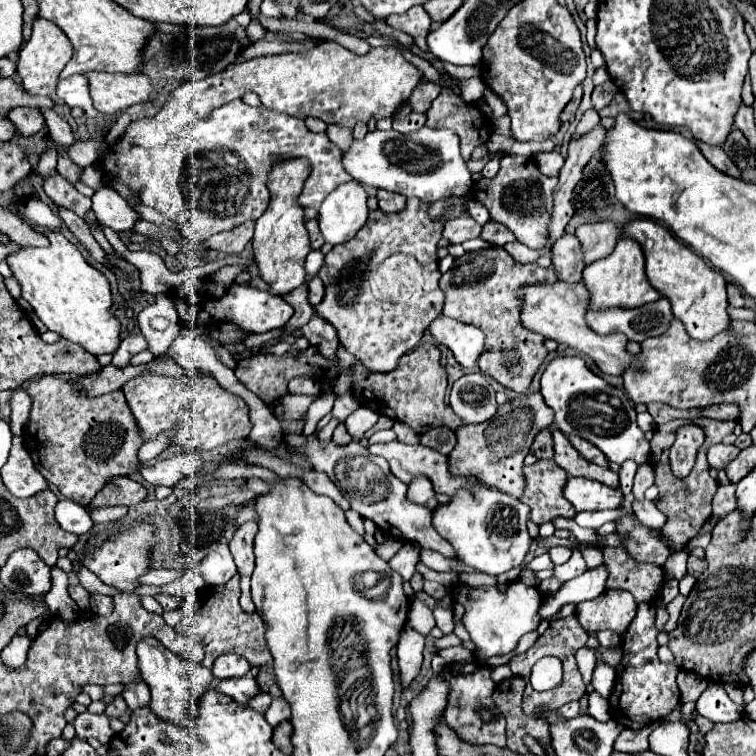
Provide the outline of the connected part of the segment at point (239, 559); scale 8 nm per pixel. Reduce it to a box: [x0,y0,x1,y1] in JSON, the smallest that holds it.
[230,521,258,613]

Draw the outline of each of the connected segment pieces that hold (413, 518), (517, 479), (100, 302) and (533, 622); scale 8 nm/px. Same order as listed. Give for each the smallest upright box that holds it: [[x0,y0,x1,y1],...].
[[288,435,456,557],[448,393,552,497],[6,231,120,355],[454,579,542,665]]

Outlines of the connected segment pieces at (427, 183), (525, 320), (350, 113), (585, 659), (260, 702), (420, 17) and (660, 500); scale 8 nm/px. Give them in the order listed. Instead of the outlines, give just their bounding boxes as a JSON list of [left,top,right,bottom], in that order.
[[342,125,472,203],[516,279,638,375],[102,41,420,211],[576,647,600,685],[248,691,270,713],[386,7,432,51],[650,421,718,549]]

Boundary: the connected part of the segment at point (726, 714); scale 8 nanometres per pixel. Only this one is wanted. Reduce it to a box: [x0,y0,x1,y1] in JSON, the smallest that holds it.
[696,683,744,723]

